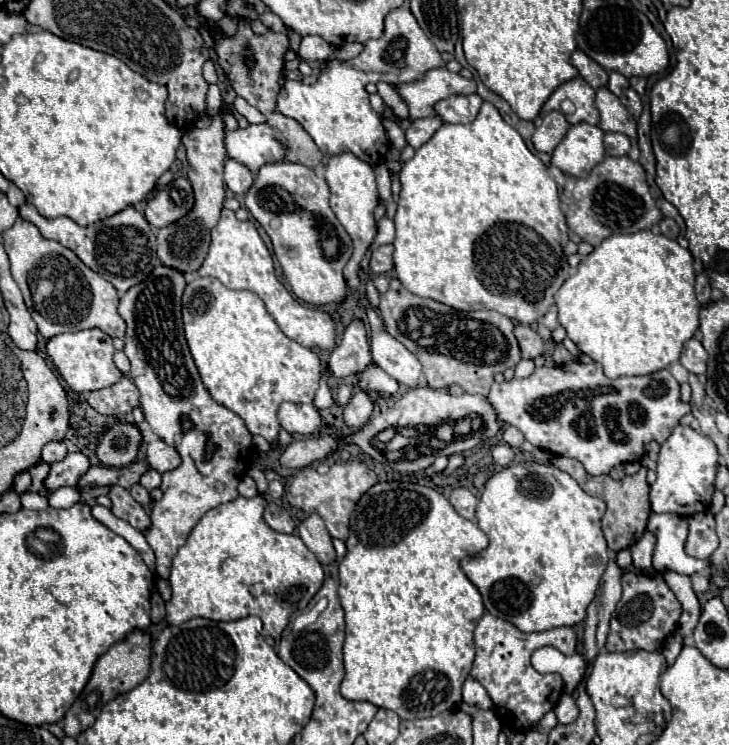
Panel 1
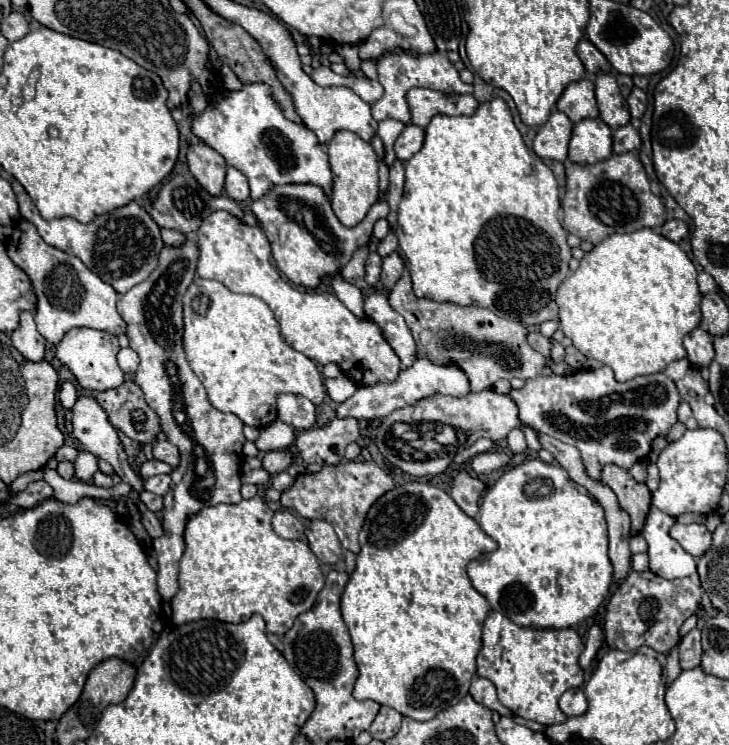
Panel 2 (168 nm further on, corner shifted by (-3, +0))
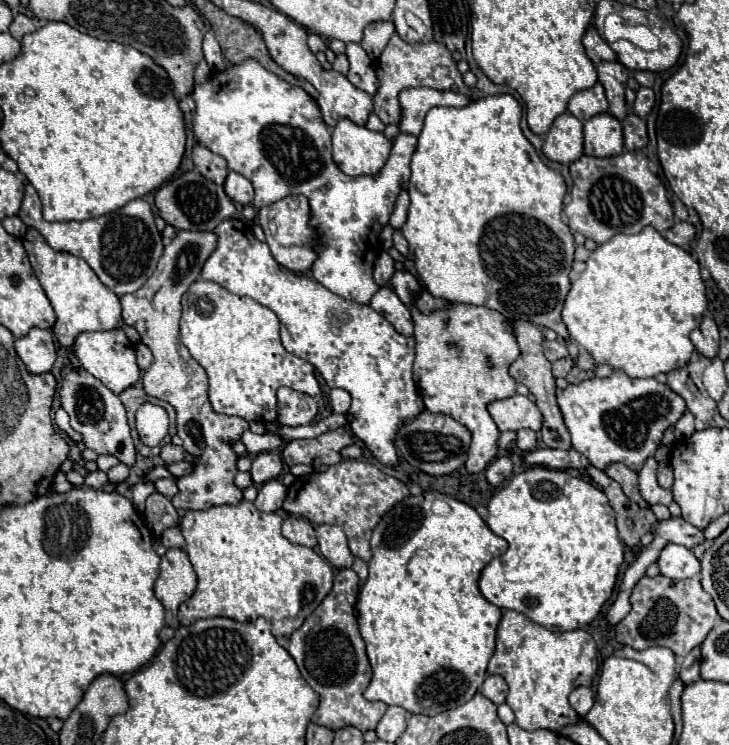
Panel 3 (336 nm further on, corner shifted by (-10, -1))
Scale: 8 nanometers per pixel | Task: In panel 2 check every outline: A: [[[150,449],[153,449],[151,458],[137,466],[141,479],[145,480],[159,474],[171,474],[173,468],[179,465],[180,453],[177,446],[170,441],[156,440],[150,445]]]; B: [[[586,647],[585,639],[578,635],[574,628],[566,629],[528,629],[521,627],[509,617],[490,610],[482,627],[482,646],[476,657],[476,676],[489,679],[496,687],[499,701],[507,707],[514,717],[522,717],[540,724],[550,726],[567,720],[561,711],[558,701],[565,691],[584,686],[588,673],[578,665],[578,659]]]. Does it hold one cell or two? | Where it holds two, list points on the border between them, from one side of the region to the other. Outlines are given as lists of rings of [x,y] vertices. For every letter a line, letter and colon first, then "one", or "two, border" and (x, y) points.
A: two, border (151, 458), (154, 457), (162, 460), (174, 467)
B: one

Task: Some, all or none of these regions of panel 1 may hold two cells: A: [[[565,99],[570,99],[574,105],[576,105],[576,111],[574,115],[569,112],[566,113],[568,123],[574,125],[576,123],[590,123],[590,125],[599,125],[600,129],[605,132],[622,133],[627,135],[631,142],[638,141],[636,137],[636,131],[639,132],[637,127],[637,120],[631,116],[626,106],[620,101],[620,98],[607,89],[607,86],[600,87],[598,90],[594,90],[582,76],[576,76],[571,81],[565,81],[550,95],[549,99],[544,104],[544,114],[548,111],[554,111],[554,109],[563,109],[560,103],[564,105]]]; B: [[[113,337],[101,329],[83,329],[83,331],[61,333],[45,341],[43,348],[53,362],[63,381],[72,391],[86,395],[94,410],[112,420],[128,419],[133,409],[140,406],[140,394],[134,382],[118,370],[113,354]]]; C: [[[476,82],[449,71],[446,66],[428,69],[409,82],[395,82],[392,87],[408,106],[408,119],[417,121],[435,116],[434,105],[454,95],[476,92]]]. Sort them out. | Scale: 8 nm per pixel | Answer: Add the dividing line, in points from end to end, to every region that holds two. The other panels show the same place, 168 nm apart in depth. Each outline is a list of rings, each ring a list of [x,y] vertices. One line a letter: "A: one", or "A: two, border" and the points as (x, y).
A: two, border (595, 90), (594, 103), (599, 113), (599, 124)
B: two, border (123, 376), (108, 386), (88, 391), (86, 394)
C: one

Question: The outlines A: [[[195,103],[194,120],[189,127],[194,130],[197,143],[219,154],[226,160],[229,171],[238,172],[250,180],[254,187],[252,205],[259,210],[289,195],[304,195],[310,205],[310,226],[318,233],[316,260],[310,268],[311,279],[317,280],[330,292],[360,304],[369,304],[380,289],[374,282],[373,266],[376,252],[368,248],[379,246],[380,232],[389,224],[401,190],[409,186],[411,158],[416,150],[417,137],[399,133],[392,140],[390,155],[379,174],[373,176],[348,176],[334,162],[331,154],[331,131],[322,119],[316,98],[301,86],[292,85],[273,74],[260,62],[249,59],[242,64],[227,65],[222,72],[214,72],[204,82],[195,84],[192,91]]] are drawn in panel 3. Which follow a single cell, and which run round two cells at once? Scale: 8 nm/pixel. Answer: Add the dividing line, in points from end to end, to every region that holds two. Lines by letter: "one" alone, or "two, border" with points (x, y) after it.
A: one

